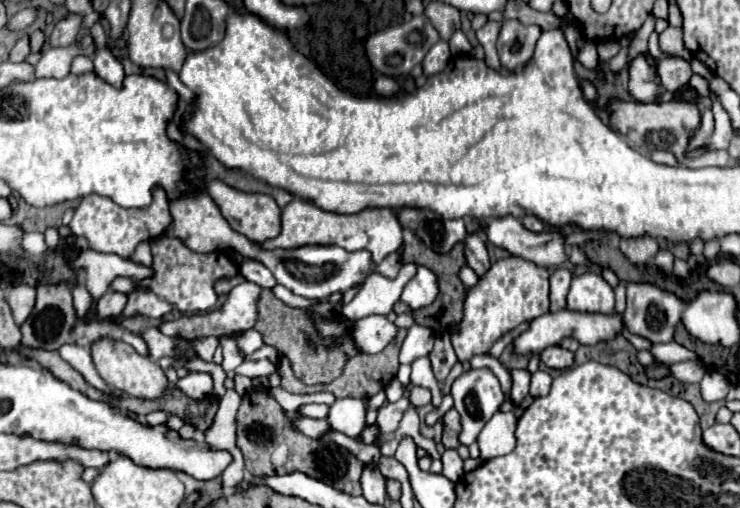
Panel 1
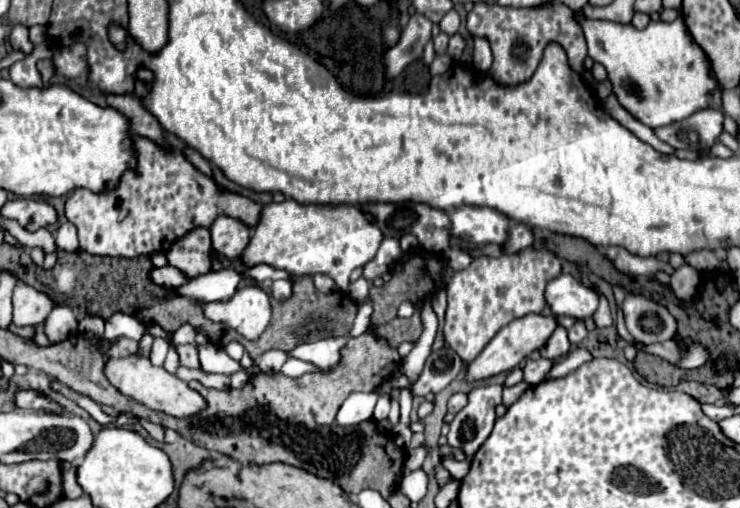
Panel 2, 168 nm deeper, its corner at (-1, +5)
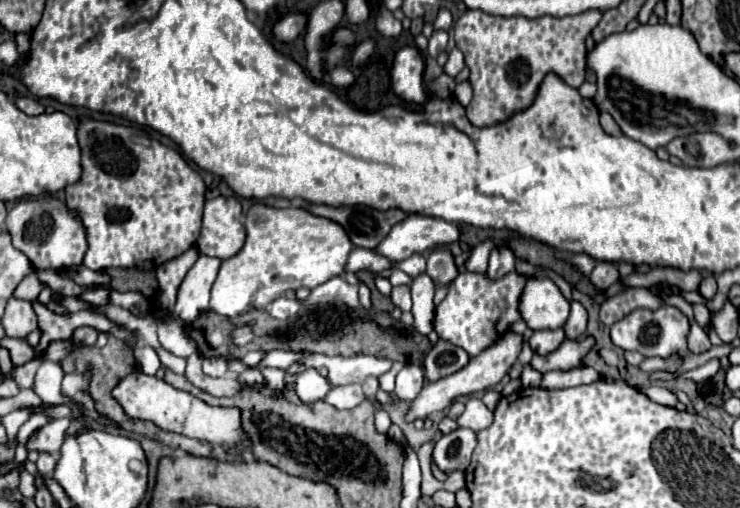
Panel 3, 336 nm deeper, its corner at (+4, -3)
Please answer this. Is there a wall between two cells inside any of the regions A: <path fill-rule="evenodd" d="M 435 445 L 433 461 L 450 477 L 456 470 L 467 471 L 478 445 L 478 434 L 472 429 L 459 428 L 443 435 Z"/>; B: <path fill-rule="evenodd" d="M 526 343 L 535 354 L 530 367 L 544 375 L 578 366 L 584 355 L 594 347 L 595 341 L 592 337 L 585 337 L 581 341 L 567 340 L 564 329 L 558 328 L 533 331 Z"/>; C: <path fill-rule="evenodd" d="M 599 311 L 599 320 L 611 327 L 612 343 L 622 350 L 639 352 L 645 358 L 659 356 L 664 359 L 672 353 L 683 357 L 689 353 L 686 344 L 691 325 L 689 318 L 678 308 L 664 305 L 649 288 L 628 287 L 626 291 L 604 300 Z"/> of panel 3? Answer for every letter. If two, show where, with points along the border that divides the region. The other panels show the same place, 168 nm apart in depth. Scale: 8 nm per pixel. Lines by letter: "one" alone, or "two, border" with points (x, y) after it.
A: one
B: two, border (565, 339), (553, 351), (545, 355), (535, 355)
C: two, border (663, 304), (656, 309), (638, 307), (618, 319), (611, 327)

